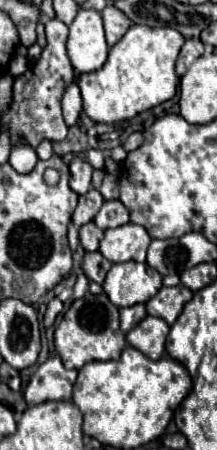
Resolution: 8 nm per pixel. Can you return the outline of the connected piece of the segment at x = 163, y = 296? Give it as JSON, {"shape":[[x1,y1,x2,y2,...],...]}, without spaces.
{"shape":[[185,285,161,287,153,299,147,301,147,313,165,319,169,325,175,323,185,303,193,297,193,293]]}

